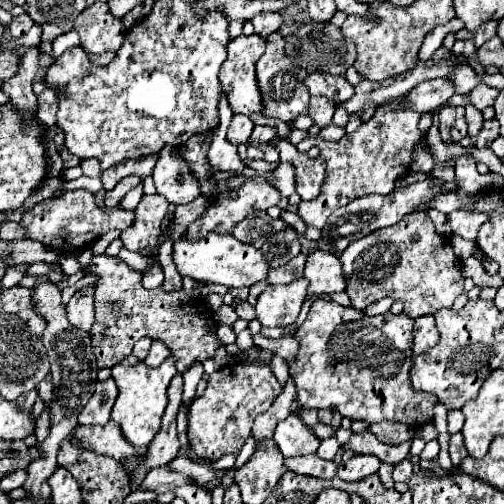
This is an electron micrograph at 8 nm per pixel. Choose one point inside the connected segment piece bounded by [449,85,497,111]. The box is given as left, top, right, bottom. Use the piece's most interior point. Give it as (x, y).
(482, 96)

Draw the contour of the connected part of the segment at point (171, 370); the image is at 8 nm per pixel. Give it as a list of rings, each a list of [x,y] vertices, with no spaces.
[[[131,354],[123,359],[123,363],[117,363],[111,371],[119,389],[117,401],[111,411],[111,419],[119,423],[125,439],[133,447],[147,447],[161,427],[161,415],[167,407],[167,387],[173,375],[177,373],[175,357],[169,355],[159,367],[145,367],[142,361]]]

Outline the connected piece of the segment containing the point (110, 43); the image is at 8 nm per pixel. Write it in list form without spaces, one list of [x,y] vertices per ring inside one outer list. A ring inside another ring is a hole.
[[[95,1],[77,19],[73,27],[81,37],[81,47],[85,53],[105,53],[117,51],[123,43],[123,23],[111,15],[107,3]]]

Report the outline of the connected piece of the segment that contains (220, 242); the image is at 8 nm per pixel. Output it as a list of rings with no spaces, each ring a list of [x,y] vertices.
[[[211,233],[201,239],[189,239],[187,235],[183,235],[177,241],[173,241],[173,261],[181,277],[191,277],[199,283],[221,283],[227,287],[255,285],[257,281],[267,277],[269,269],[259,249],[241,243],[231,233]]]

